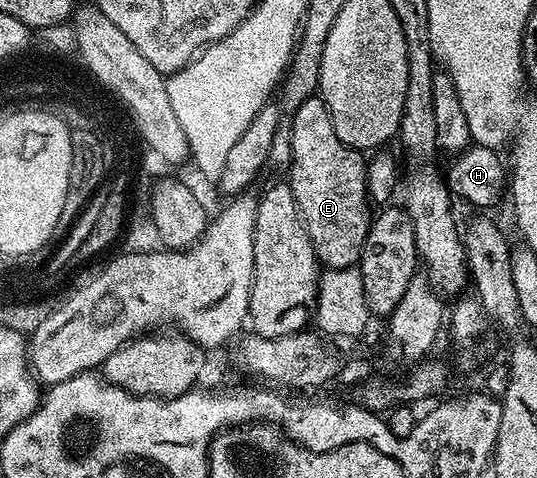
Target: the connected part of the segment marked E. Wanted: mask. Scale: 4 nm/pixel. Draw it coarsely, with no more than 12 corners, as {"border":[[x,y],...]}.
{"border":[[322,97],[291,122],[289,184],[320,266],[350,269],[373,220],[367,161]]}

